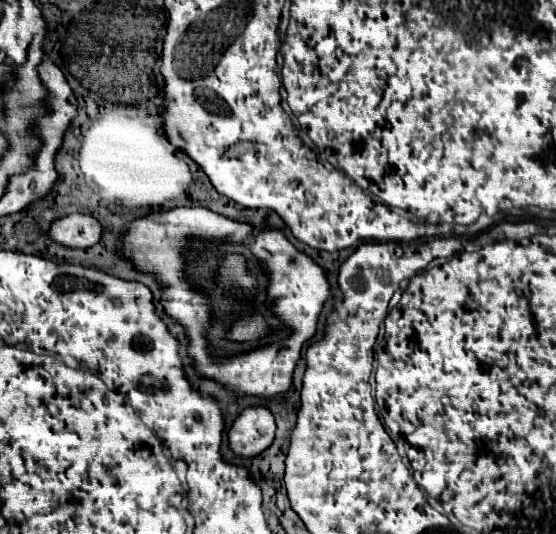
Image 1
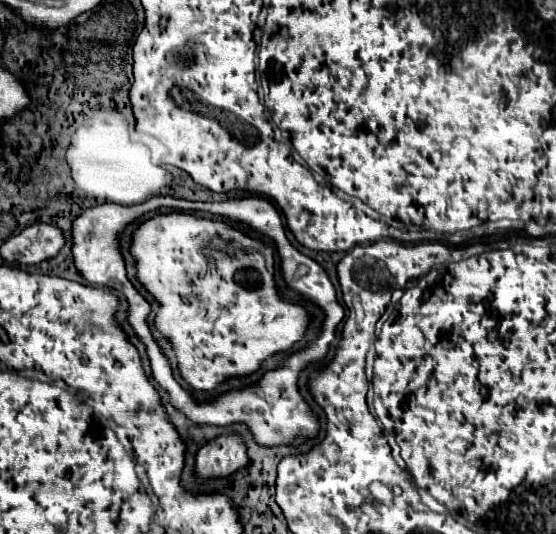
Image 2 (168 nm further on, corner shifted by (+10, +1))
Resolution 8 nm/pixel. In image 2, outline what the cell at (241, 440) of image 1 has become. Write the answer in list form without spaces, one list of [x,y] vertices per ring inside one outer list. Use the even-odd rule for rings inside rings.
[[[227,434],[205,444],[195,456],[197,478],[225,478],[247,464],[245,444],[241,436]]]

